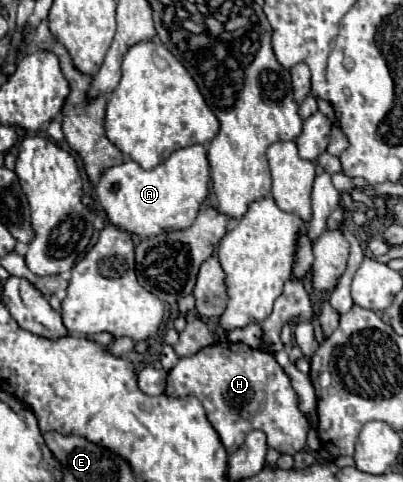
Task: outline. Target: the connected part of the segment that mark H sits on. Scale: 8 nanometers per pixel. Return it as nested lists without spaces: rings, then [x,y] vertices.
[[[243,342],[213,344],[189,358],[181,358],[167,376],[165,394],[177,398],[199,398],[211,426],[217,430],[229,454],[233,454],[243,444],[247,434],[254,429],[263,430],[269,446],[275,450],[283,450],[281,454],[297,454],[305,448],[305,436],[309,432],[309,426],[297,406],[297,394],[291,386],[291,380],[277,364],[273,354],[251,348]]]

